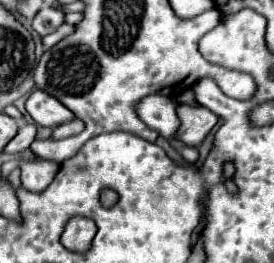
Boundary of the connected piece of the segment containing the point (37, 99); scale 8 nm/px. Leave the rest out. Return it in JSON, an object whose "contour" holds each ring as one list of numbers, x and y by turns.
{"contour":[[35,89,31,93,25,107,27,113,33,117,33,121,43,127,57,127,61,123,75,119,75,113,71,109,67,109,65,105,61,105,61,101,57,101,53,95,41,89]]}

